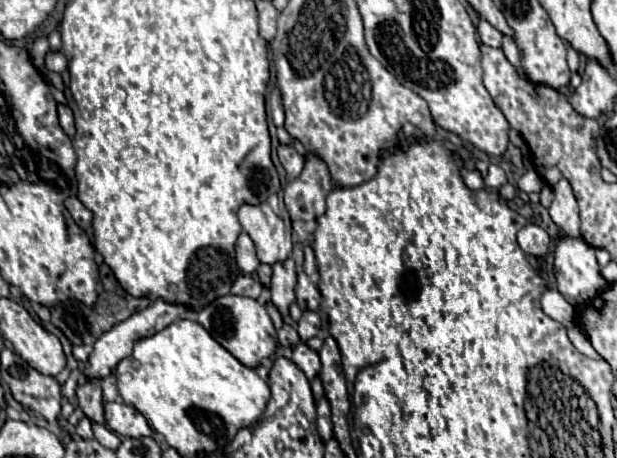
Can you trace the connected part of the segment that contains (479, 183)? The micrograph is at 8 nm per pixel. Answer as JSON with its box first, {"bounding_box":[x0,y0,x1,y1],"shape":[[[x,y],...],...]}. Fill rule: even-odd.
{"bounding_box":[461,167,485,190],"shape":[[[462,167],[461,175],[469,189],[477,190],[485,187],[484,179],[477,170],[468,170],[467,168]]]}

